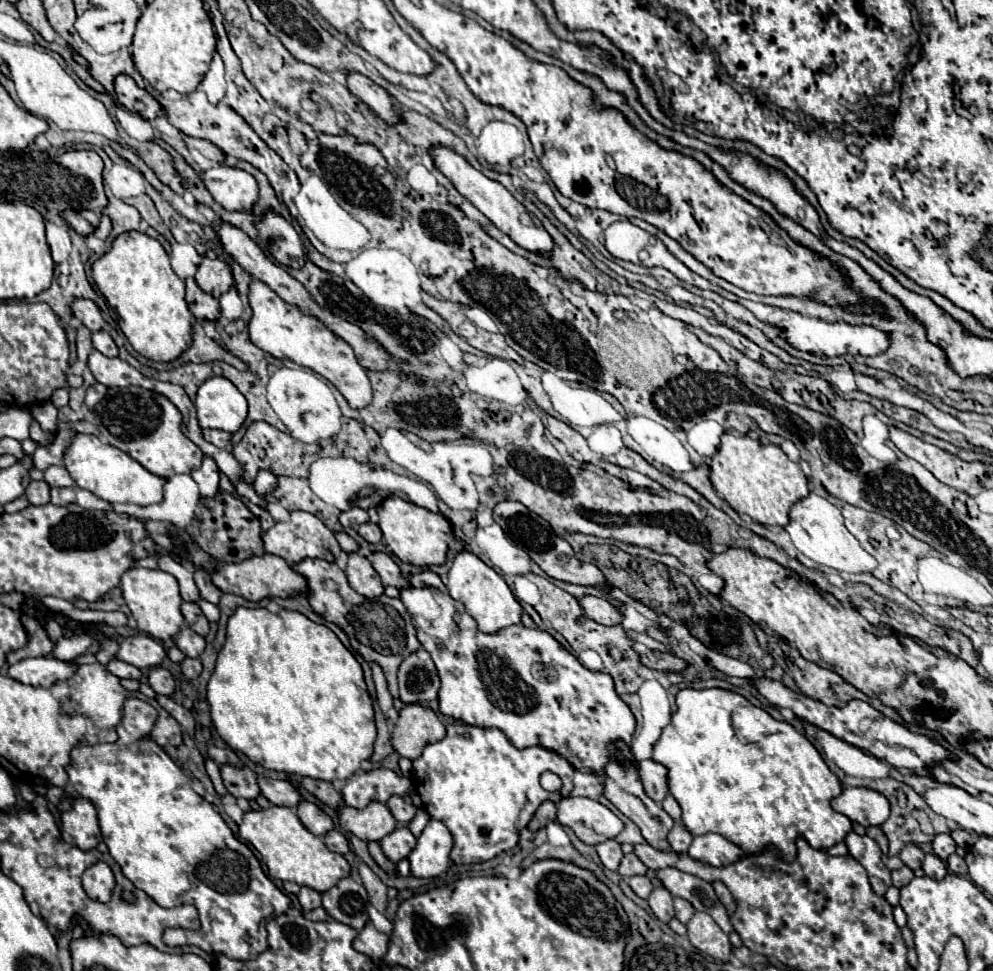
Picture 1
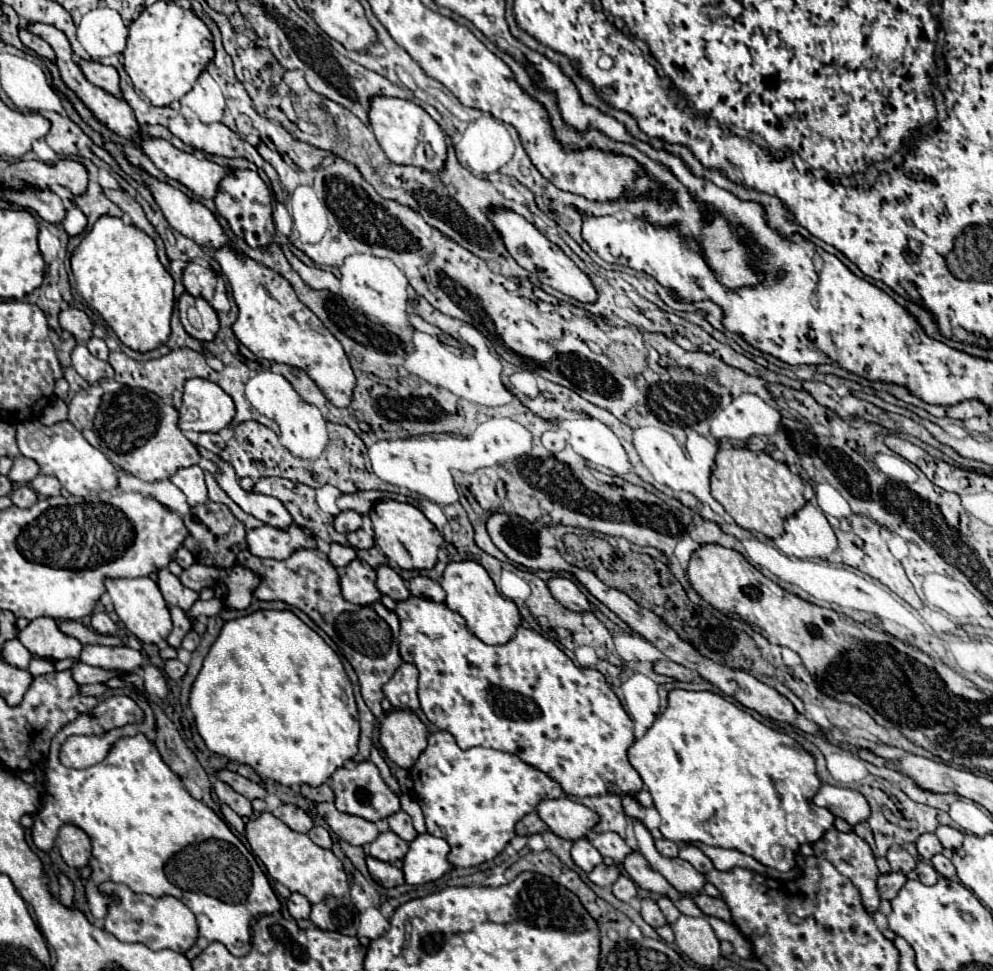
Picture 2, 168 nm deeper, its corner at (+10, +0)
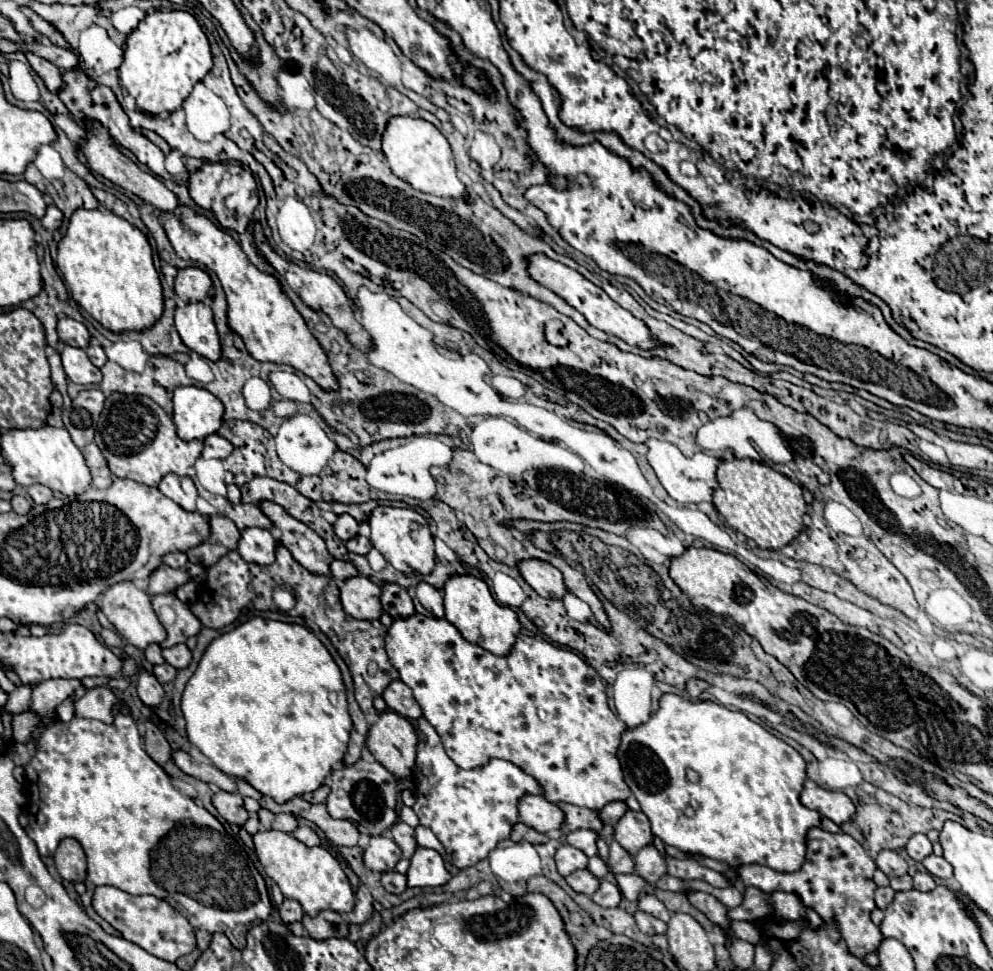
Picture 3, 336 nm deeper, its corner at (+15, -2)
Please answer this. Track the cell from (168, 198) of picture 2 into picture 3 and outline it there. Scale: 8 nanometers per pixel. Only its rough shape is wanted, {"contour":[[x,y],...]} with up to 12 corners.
{"contour":[[85,122],[89,168],[159,212],[179,198],[143,172],[99,122]]}

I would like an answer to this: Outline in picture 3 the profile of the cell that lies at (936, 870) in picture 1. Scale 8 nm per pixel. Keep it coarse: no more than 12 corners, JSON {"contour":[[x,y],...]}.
{"contour":[[927,872],[913,876],[915,888],[921,892],[933,890],[935,880]]}

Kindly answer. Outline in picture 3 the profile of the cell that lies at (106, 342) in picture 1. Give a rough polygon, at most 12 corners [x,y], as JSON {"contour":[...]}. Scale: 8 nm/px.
{"contour":[[89,346],[87,356],[99,368],[107,362],[101,346]]}

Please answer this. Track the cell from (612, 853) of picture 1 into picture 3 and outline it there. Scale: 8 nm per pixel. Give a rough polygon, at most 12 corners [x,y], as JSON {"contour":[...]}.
{"contour":[[569,844],[555,854],[557,870],[569,876],[587,868],[587,856]]}

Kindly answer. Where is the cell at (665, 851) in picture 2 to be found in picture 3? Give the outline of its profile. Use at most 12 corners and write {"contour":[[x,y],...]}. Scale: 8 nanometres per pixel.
{"contour":[[653,844],[635,854],[637,874],[655,884],[667,874],[665,854]]}

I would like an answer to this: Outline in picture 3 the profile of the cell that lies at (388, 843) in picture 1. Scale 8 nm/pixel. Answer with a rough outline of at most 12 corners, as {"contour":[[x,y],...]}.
{"contour":[[373,836],[363,856],[373,872],[389,872],[401,858],[393,838]]}

